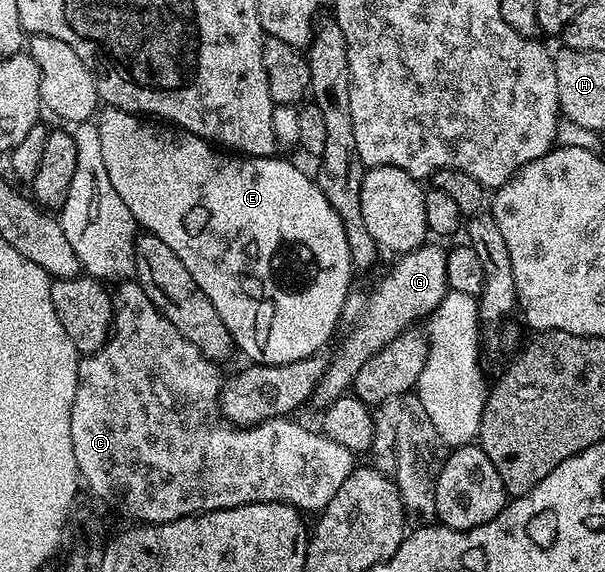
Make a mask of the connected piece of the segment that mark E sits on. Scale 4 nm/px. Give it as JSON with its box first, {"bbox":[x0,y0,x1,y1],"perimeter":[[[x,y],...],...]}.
{"bbox":[99,108,355,366],"perimeter":[[[105,108],[100,111],[99,141],[103,143],[103,160],[107,163],[107,176],[111,176],[111,184],[115,192],[119,192],[119,200],[127,204],[131,216],[136,220],[142,231],[159,236],[179,260],[191,272],[195,284],[209,297],[215,312],[227,324],[229,334],[233,337],[238,351],[249,357],[248,361],[263,366],[292,366],[294,362],[303,362],[314,357],[316,350],[321,350],[329,342],[329,337],[337,330],[337,321],[345,310],[345,301],[349,298],[349,289],[353,286],[355,267],[351,254],[351,244],[347,240],[347,232],[339,212],[331,206],[320,185],[313,182],[293,162],[288,162],[282,156],[271,158],[251,158],[238,156],[233,152],[226,152],[206,139],[189,134],[186,130],[174,128],[169,124],[158,124],[153,120],[146,120],[140,114],[129,114],[125,110]]]}

